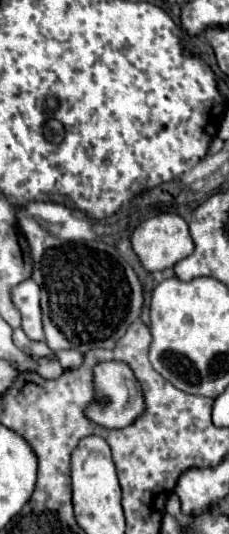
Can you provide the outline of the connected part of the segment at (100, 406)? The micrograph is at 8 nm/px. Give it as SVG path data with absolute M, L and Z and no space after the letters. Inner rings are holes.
M101 361L93 367L95 399L87 405L85 417L107 429L125 429L145 413L145 395L139 379L123 361Z

